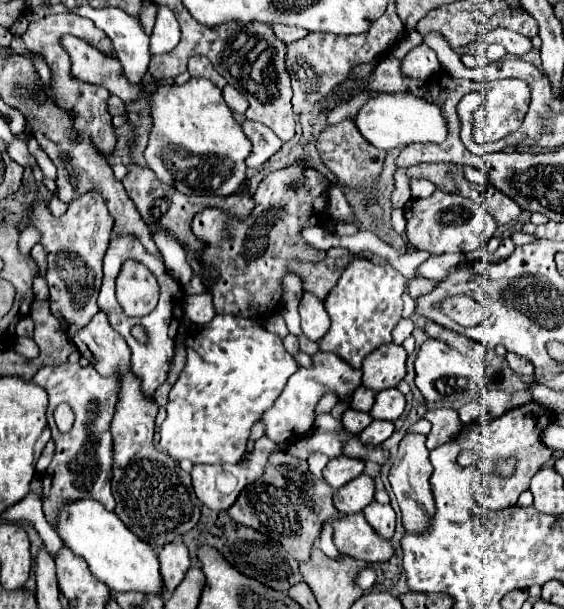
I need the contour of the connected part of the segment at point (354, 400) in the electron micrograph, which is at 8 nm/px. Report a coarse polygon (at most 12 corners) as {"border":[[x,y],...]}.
{"border":[[359,386],[351,396],[351,408],[369,412],[375,392]]}

